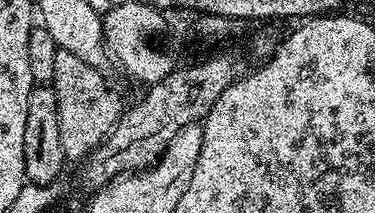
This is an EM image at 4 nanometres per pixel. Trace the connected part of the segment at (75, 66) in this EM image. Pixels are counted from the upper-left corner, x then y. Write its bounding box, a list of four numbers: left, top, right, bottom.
[50,51,125,161]

